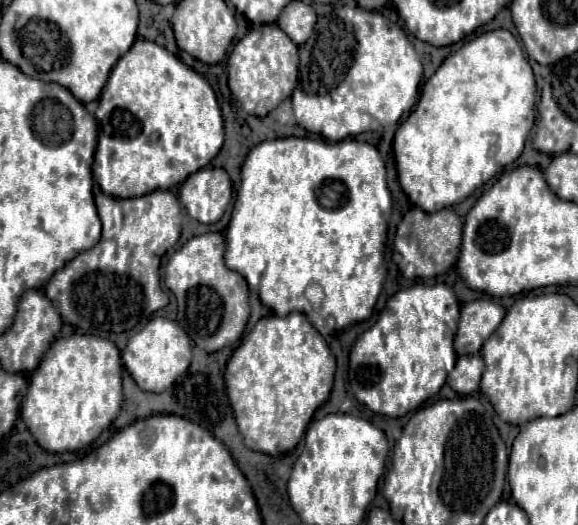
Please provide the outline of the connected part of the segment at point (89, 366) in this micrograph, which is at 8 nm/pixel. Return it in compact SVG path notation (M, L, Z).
M77 333L55 340L33 372L21 404L21 418L37 444L49 452L75 452L89 446L119 414L121 370L119 350L111 340Z

